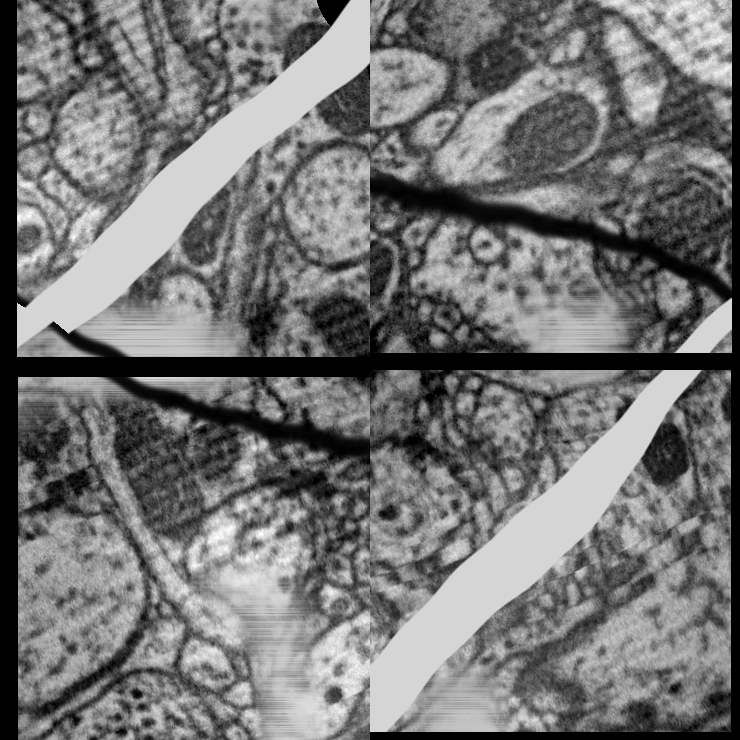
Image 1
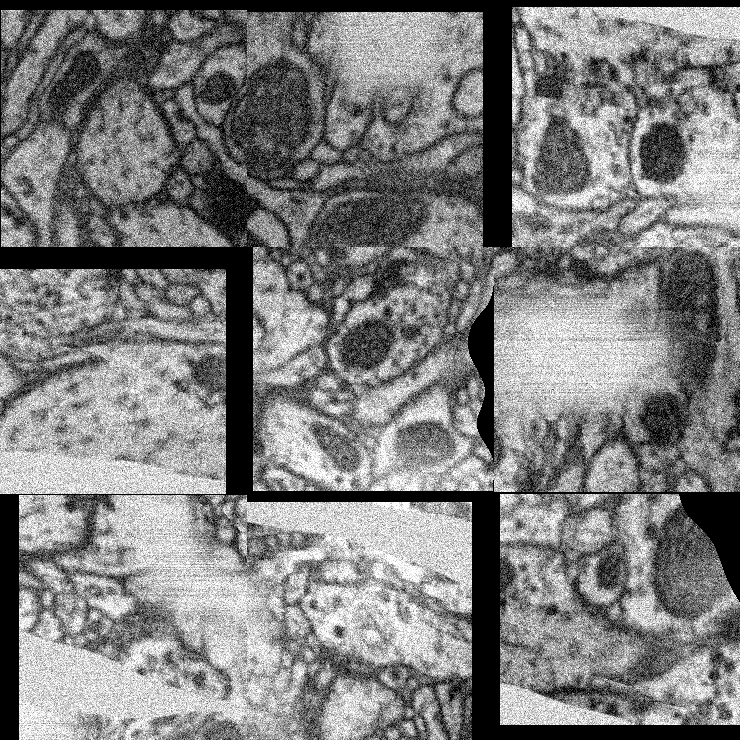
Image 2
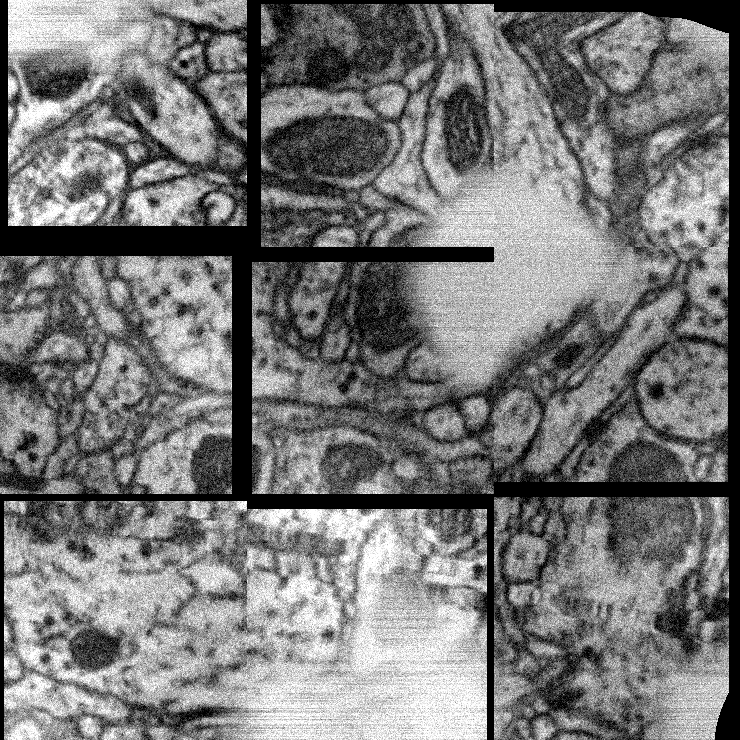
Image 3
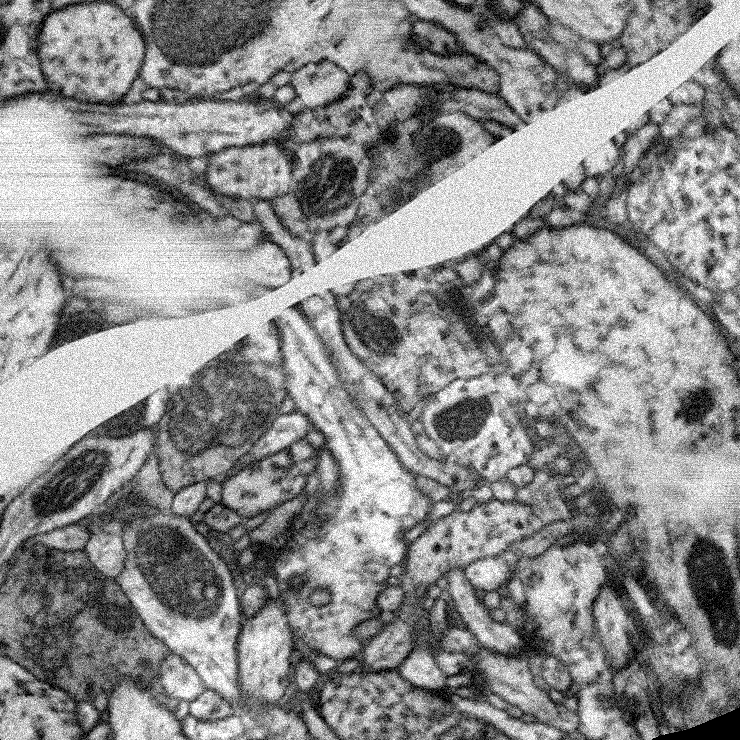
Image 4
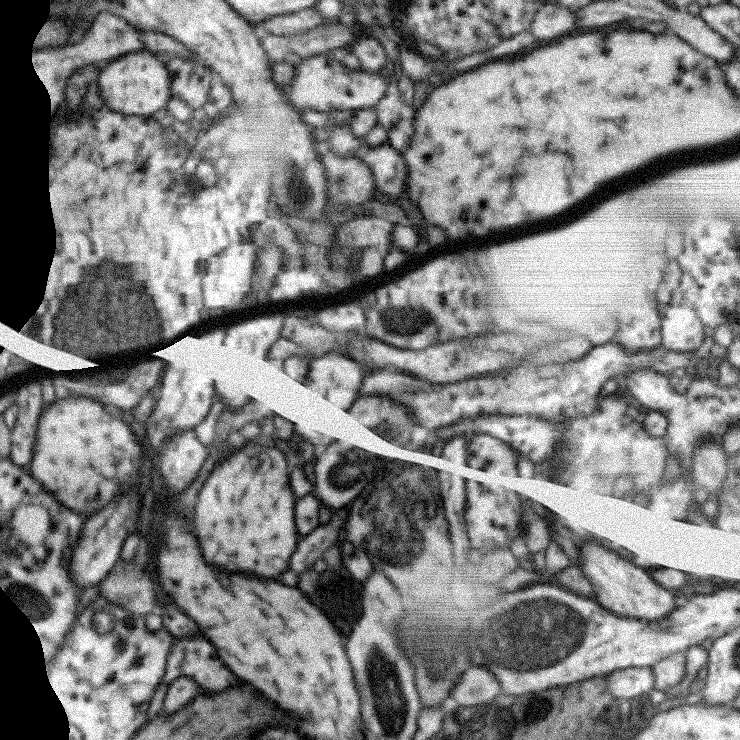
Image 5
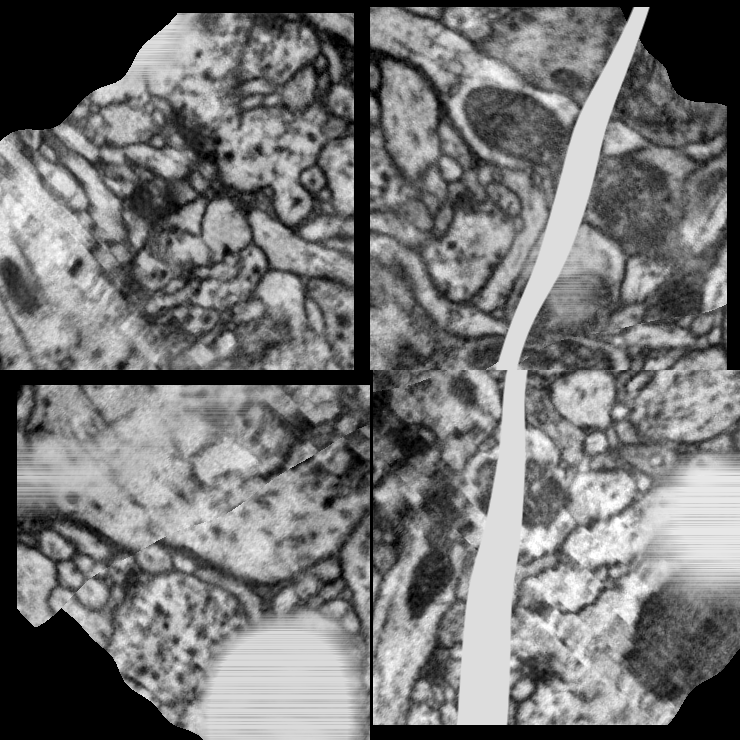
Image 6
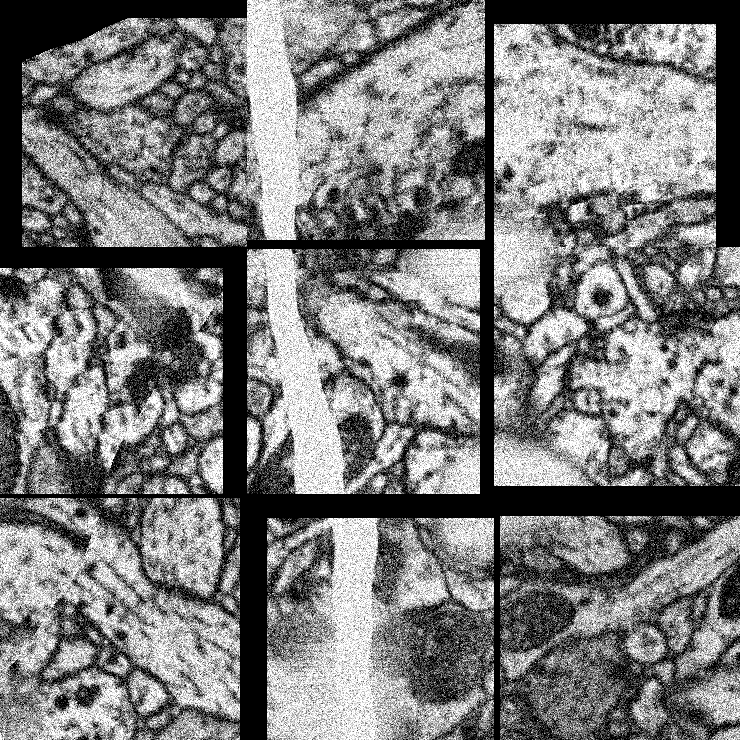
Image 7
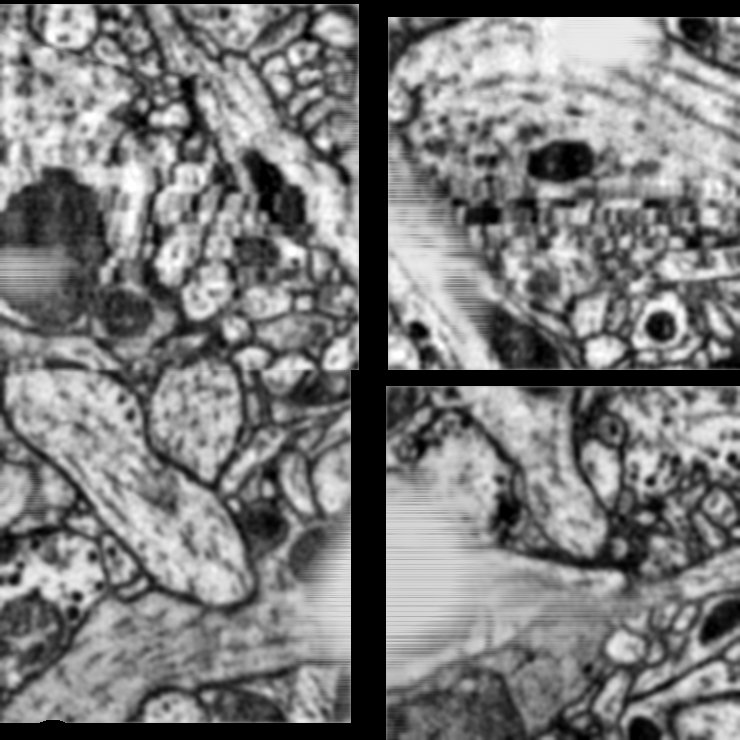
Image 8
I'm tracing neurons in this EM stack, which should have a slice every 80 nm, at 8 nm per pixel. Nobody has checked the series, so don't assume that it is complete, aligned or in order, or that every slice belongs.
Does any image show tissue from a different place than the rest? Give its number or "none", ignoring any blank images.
none

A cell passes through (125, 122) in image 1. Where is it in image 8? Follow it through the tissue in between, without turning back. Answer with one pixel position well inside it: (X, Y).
(195, 414)

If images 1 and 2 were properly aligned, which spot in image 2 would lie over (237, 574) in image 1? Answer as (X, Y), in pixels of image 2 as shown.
(184, 665)

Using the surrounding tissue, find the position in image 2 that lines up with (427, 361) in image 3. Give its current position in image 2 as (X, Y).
(238, 63)

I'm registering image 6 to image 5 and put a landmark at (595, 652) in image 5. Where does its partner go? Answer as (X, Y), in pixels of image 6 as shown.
(479, 73)

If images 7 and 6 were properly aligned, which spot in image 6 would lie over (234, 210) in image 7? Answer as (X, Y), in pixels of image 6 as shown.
(345, 580)

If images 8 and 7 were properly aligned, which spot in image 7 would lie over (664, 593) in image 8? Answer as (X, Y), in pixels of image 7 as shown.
(680, 580)

